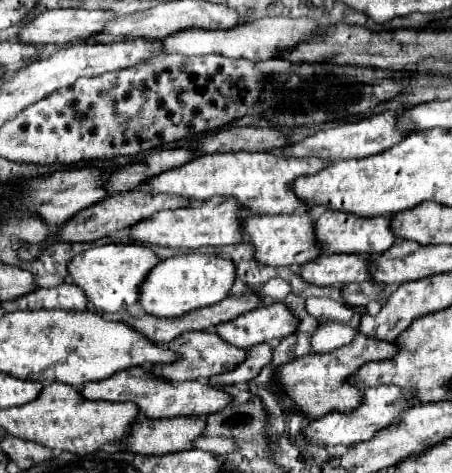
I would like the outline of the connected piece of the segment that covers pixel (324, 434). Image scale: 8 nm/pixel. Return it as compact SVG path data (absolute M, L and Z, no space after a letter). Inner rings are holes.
M379 385L379 387L369 387L363 393L363 403L349 415L341 415L341 413L331 413L325 415L323 419L311 421L305 429L307 439L315 441L315 443L323 443L323 445L353 445L353 443L361 443L361 441L369 441L371 437L375 437L375 433L379 429L383 429L383 425L391 425L391 421L395 421L395 417L399 417L399 413L403 413L403 409L411 409L411 405L419 405L419 399L411 403L411 397L407 397L407 393L403 393L401 389L395 389L395 385Z

